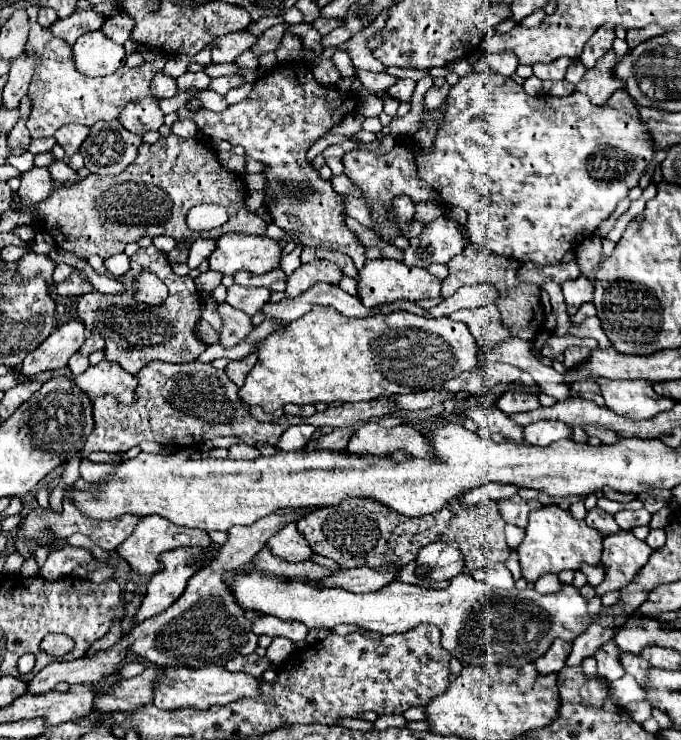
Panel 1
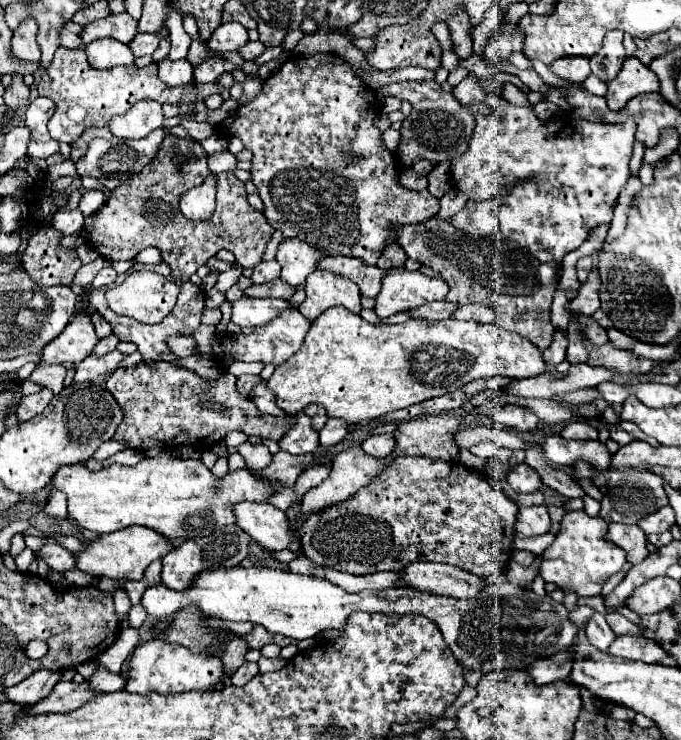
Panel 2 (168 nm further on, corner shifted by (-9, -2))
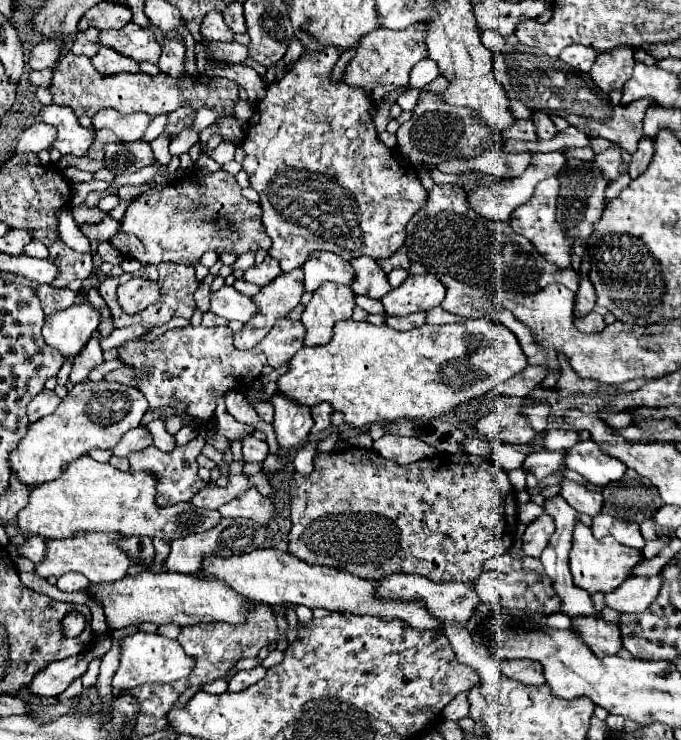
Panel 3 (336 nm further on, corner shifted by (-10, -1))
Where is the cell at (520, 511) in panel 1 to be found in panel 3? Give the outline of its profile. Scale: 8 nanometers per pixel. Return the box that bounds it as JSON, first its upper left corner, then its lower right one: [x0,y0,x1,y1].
[522,514,554,558]

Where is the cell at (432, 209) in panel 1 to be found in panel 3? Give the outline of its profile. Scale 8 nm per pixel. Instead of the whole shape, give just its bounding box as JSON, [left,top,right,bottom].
[242,46,428,272]

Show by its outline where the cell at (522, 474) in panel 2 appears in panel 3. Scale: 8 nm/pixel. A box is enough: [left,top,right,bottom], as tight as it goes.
[522,450,564,480]

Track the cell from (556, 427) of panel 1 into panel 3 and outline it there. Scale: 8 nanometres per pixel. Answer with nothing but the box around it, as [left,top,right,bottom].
[566,440,626,486]

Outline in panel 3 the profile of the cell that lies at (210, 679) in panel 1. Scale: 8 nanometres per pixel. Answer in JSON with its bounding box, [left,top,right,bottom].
[112,632,194,692]

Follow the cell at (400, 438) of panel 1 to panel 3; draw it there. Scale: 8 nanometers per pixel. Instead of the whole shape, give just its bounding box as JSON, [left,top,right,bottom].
[372,434,436,464]

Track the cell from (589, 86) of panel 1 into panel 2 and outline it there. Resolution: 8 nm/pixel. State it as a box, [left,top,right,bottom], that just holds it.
[607,57,659,111]

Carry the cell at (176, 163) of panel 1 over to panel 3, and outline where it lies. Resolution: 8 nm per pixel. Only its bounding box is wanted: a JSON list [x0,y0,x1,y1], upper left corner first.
[110,170,270,266]

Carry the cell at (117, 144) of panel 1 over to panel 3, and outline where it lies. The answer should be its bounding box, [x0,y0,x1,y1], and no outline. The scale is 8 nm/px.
[104,142,154,176]

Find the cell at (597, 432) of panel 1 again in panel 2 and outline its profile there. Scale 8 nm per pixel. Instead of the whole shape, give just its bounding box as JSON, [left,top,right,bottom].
[560,421,598,440]

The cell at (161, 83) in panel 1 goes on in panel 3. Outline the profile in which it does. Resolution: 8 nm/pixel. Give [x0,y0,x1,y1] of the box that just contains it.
[158,40,186,78]

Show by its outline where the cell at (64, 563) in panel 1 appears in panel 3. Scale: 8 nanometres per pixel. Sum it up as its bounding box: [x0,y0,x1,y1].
[18,536,46,564]

